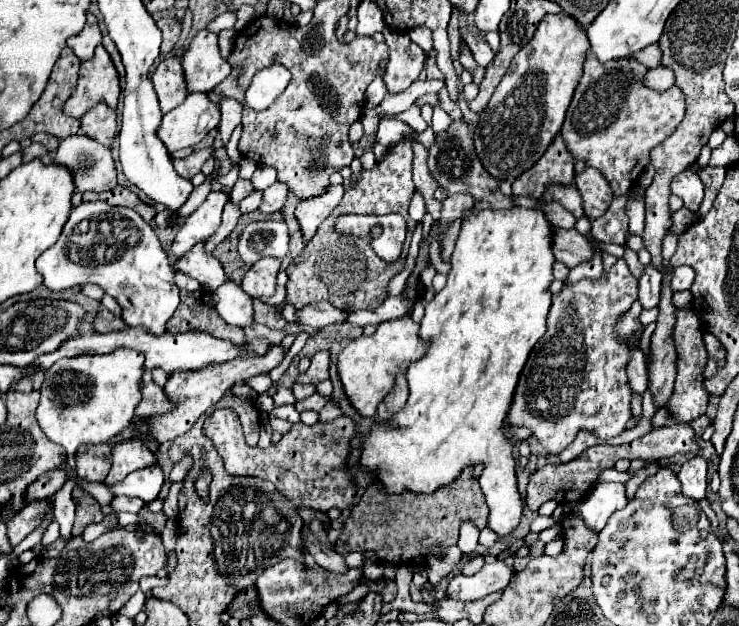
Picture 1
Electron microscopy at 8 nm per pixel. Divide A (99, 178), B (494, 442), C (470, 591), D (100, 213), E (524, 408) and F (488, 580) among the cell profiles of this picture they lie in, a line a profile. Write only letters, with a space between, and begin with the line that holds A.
A
B
C F
D
E

